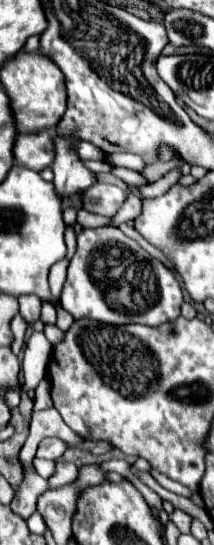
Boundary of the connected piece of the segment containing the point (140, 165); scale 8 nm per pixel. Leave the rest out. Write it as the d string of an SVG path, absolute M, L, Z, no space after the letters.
M118 153L108 156L108 161L115 167L127 167L140 172L145 168L145 163L140 156L129 153Z

